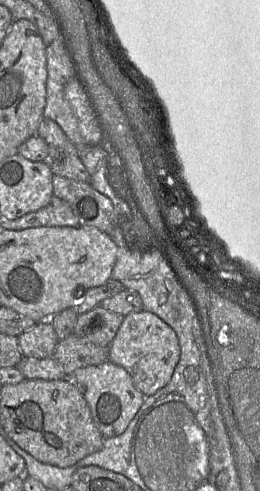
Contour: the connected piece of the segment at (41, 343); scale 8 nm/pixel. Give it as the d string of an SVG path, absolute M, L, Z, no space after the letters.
M40 321L18 336L20 351L27 358L53 357L58 341L50 321Z

